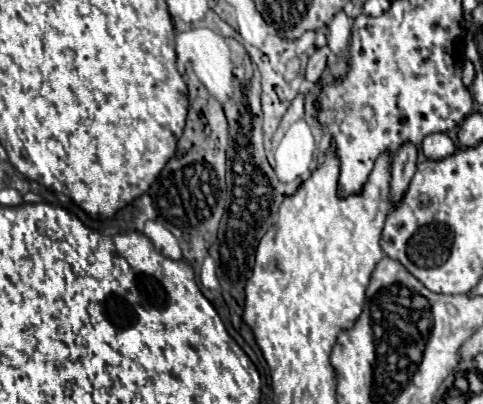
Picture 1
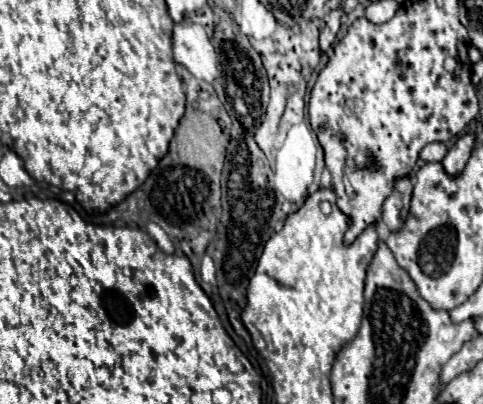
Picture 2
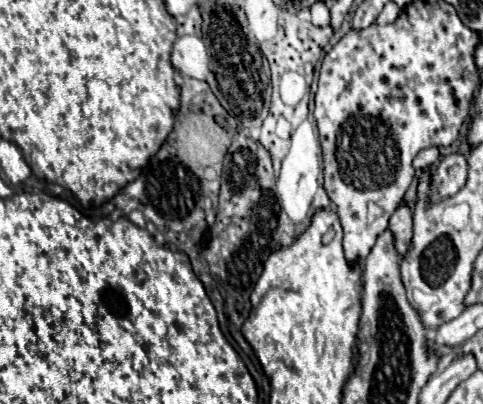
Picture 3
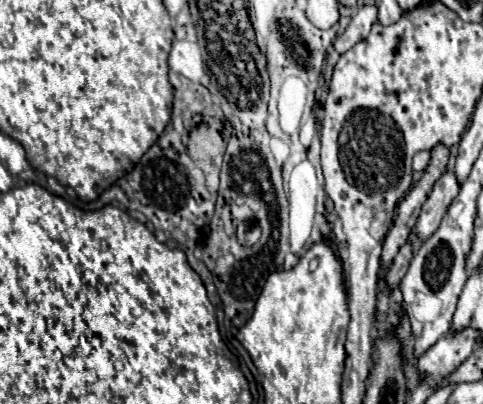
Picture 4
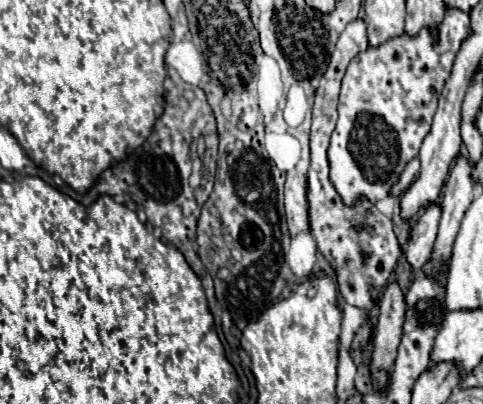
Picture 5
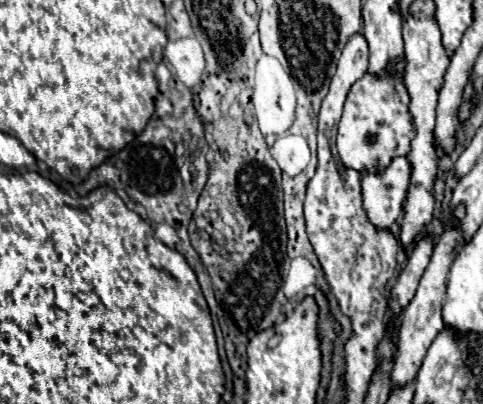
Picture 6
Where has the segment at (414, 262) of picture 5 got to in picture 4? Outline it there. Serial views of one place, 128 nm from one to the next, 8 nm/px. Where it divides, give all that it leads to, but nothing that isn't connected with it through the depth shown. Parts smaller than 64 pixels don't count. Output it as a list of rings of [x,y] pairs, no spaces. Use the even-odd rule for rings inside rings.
[[[446,170],[442,178],[434,184],[428,200],[422,206],[422,214],[416,222],[416,236],[420,238],[420,242],[428,240],[428,236],[436,232],[440,220],[444,218],[444,212],[448,212],[448,204],[458,196],[458,192],[460,192],[460,184],[456,182],[454,172]]]

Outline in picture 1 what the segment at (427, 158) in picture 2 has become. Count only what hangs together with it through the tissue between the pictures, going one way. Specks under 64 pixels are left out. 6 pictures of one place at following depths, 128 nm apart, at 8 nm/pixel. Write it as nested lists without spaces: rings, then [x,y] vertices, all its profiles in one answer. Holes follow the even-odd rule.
[[[430,134],[422,142],[422,150],[430,160],[442,160],[456,152],[454,142],[446,134]]]

